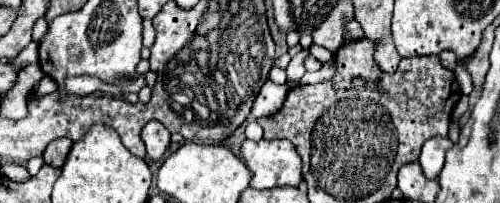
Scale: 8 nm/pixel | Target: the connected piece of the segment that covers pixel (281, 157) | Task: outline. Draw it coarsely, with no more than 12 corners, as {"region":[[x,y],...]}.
{"region":[[246,141],[250,187],[298,187],[290,141]]}

